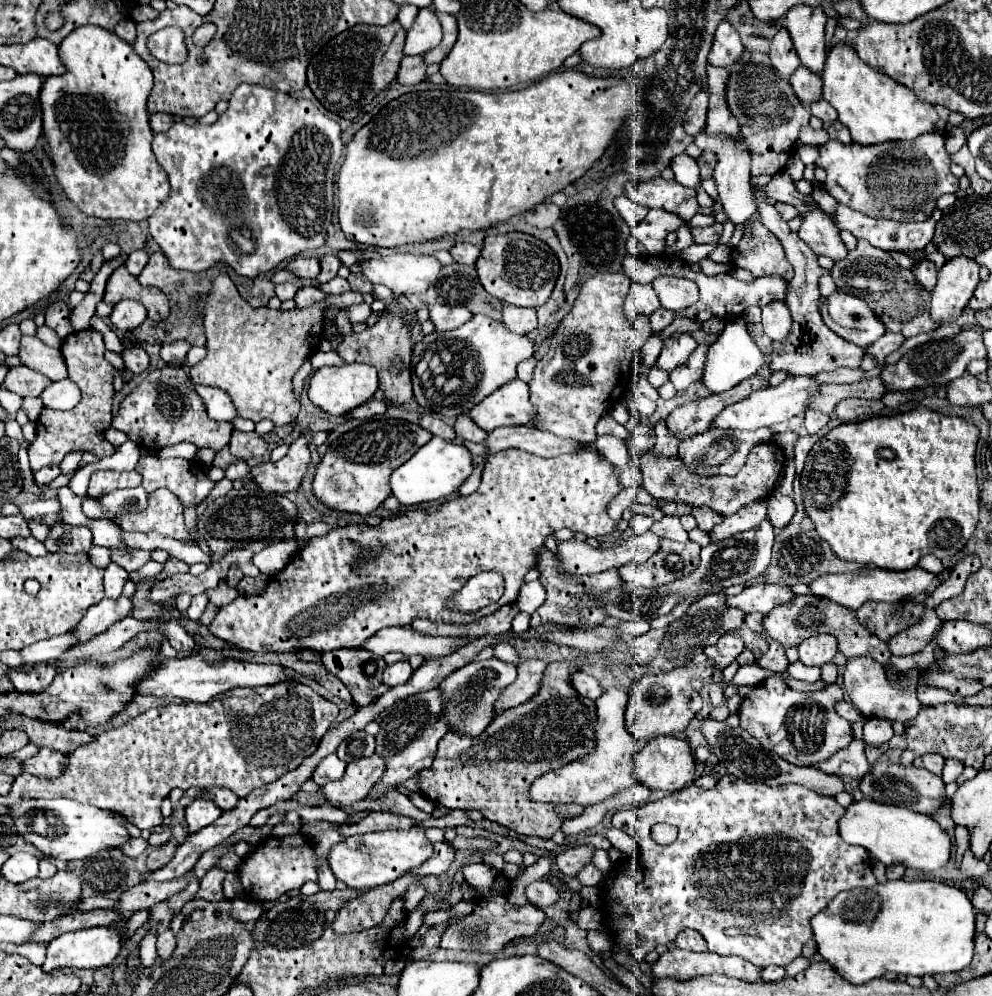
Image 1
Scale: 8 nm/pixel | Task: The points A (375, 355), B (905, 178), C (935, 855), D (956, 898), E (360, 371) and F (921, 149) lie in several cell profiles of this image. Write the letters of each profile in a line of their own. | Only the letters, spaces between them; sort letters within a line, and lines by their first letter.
A
B F
C
D
E

